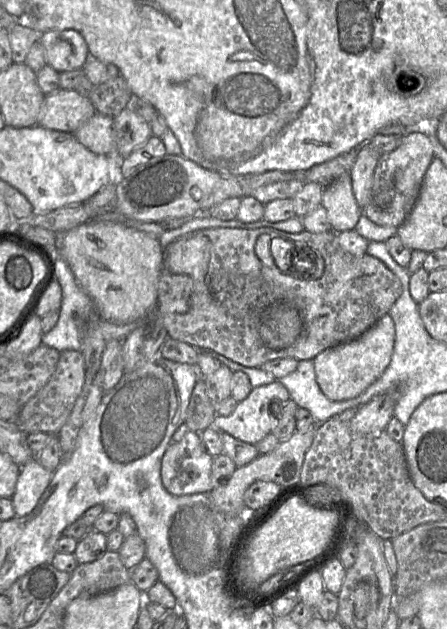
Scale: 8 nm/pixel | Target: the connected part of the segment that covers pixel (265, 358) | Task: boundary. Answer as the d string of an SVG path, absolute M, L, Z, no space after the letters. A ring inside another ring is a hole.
M217 227L199 229L182 235L167 245L163 250L163 260L157 286L156 309L162 317L163 324L168 332L168 337L188 343L196 349L214 351L245 367L260 367L264 363L274 359L294 358L298 361L313 360L326 349L358 339L383 317L383 315L389 312L401 293L402 285L400 280L385 266L385 264L383 264L383 262L369 254L354 256L348 253L340 246L337 233L333 230L322 233L312 233L304 229L299 233L290 233L282 230L277 231L270 227L261 227L257 229ZM262 234L268 234L271 237L280 237L286 241L291 241L285 239L285 236L288 236L292 241L299 242L300 247L309 247L317 251L325 262L324 272L321 277L313 280L301 280L290 276L294 275L294 273L289 271L288 268L276 267L276 269L272 269L264 265L255 254L256 240Z

